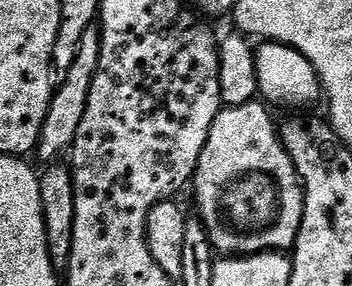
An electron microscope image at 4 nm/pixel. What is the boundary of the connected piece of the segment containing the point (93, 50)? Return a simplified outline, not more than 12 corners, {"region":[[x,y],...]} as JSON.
{"region":[[101,27],[83,31],[75,63],[49,104],[36,156],[73,148],[101,54]]}

